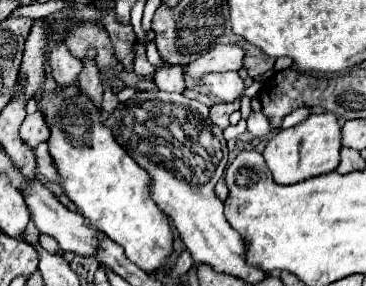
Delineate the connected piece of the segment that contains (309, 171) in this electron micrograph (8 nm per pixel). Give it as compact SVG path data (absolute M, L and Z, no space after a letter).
M325 112L325 114L311 114L301 124L277 132L267 142L263 156L277 184L297 184L321 174L335 172L339 166L339 152L341 152L341 126L333 114Z

